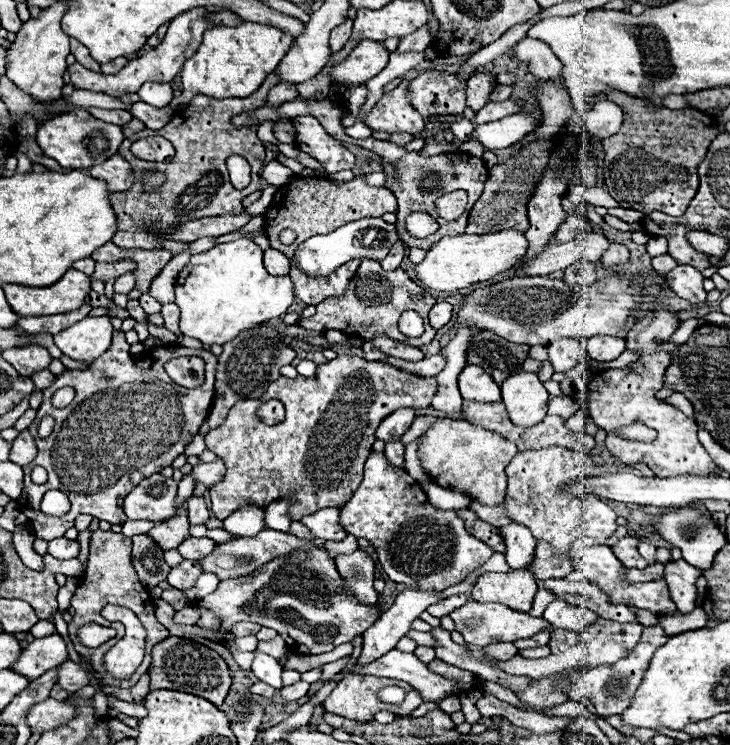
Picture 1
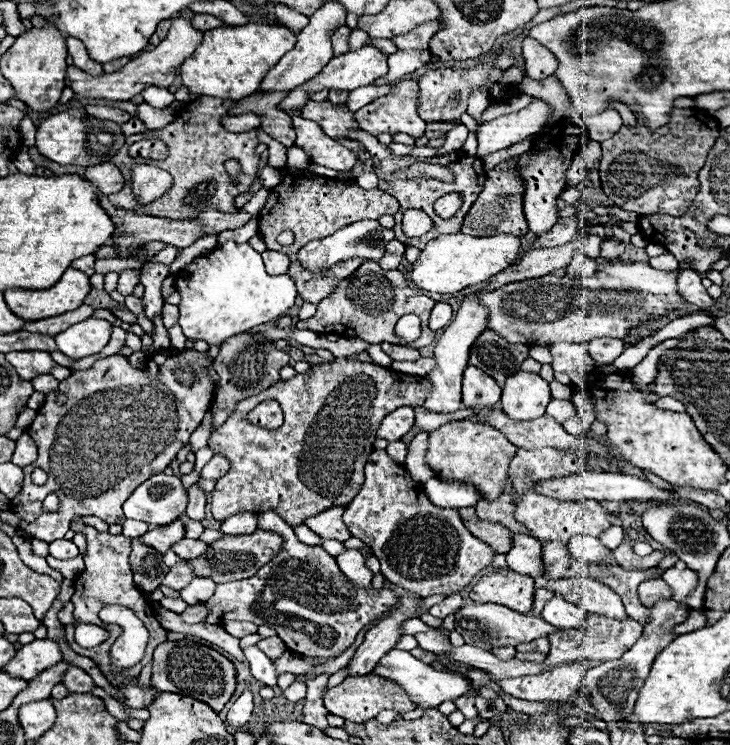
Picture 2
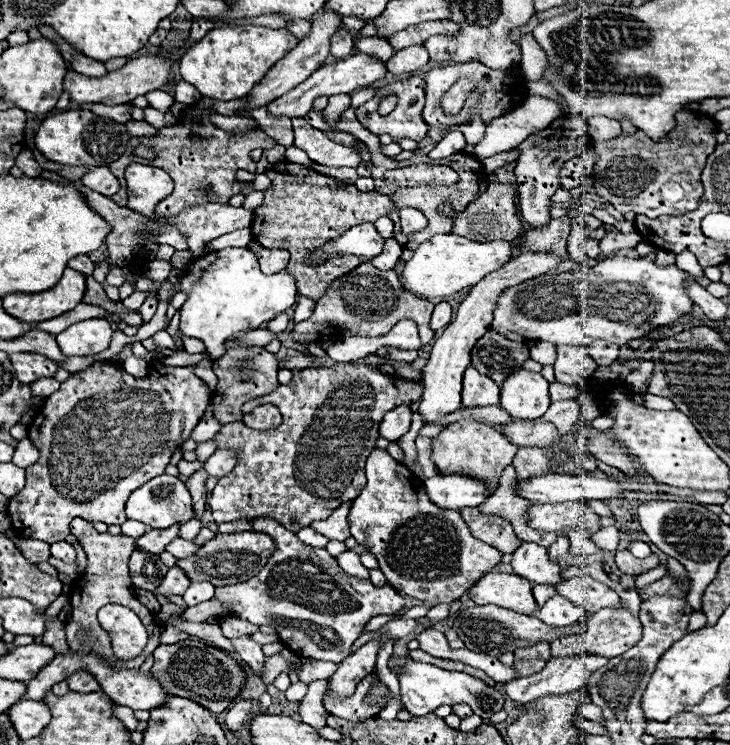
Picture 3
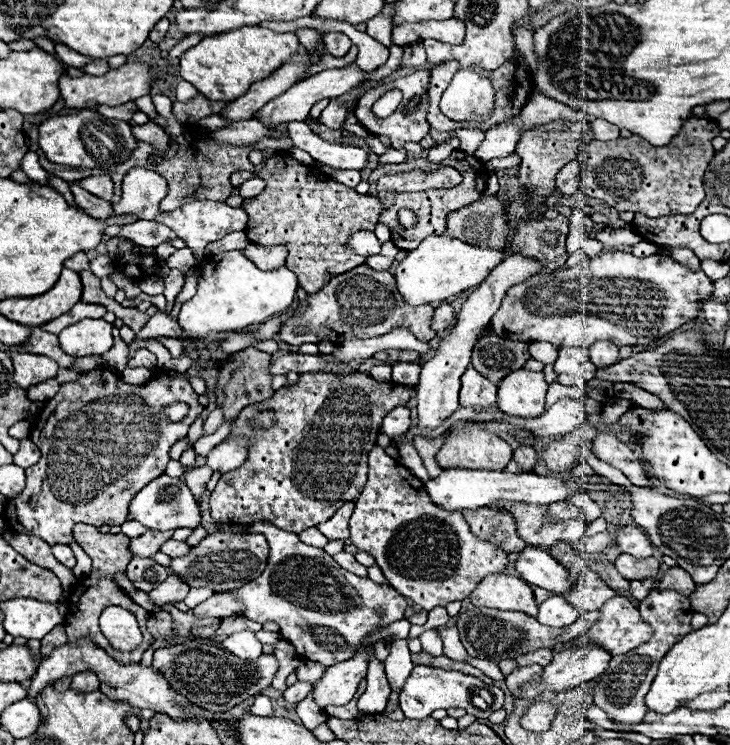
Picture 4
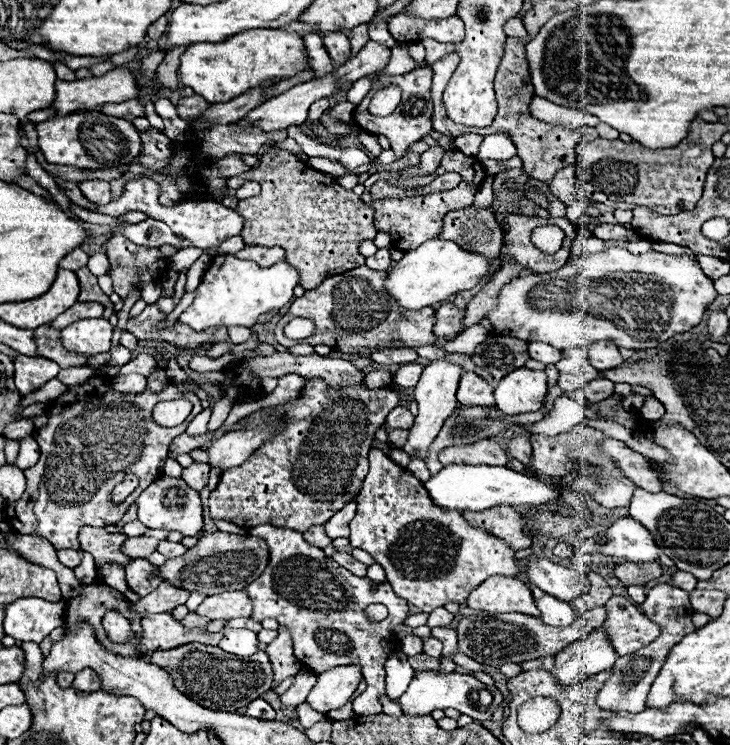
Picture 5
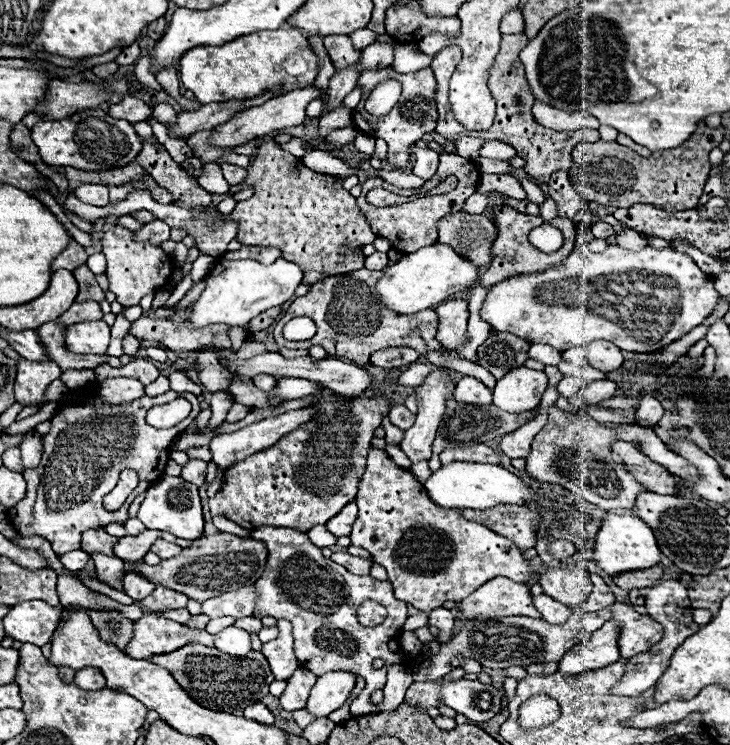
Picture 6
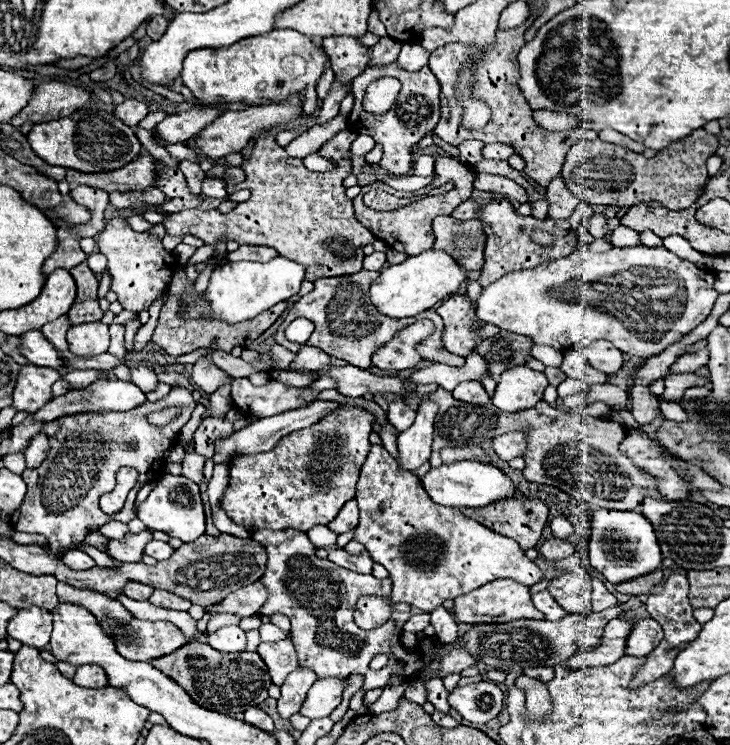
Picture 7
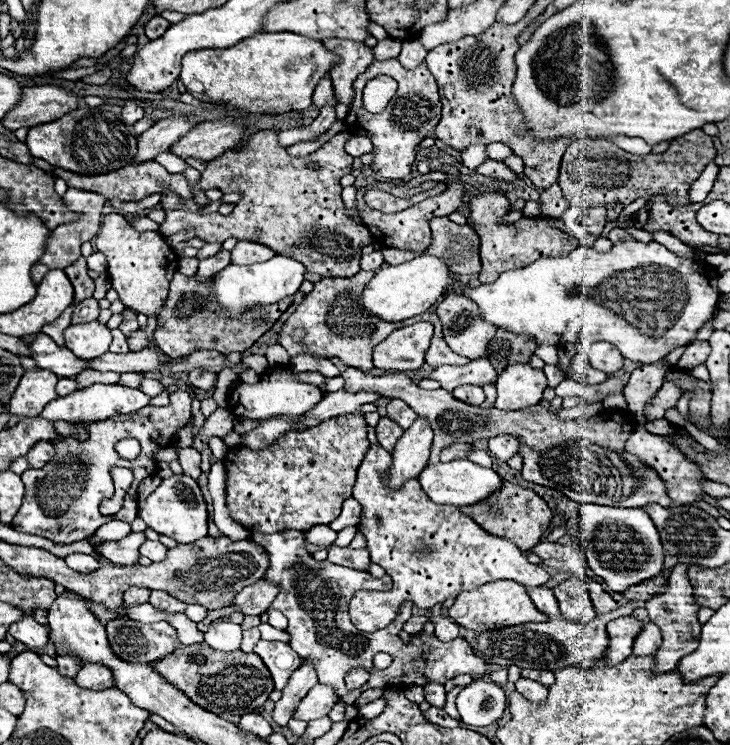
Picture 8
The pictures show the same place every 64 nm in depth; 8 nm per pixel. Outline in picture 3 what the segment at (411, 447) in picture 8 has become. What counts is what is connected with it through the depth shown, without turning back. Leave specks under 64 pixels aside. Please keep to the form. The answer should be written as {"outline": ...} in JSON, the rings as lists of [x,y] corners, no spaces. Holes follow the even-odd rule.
{"outline":[[[526,252],[526,254],[518,254],[514,258],[510,258],[504,266],[500,266],[498,270],[490,272],[482,282],[478,282],[470,294],[464,298],[464,302],[460,304],[454,322],[444,330],[444,334],[436,340],[434,348],[432,348],[432,356],[428,358],[428,364],[422,370],[422,400],[418,406],[418,412],[422,416],[424,422],[436,422],[446,414],[452,414],[456,410],[460,410],[460,390],[462,390],[462,376],[464,370],[470,366],[470,350],[474,348],[474,344],[478,342],[478,338],[482,338],[490,324],[492,324],[492,312],[496,308],[496,300],[498,296],[510,288],[516,286],[524,280],[536,278],[546,274],[550,268],[556,268],[560,264],[558,256],[554,254],[536,254],[536,252]]]}

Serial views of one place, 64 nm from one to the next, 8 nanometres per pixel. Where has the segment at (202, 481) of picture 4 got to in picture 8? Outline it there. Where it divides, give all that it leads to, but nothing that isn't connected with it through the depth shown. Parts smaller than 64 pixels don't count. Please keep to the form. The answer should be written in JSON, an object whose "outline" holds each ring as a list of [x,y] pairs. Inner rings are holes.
{"outline":[[[178,448],[178,462],[182,464],[186,476],[194,476],[194,480],[198,480],[198,476],[202,474],[200,470],[200,452],[194,448]]]}

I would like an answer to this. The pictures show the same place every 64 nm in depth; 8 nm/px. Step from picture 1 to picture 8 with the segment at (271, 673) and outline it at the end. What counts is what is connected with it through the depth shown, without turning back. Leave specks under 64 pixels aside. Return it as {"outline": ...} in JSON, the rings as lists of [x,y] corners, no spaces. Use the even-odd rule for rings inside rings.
{"outline":[[[228,620],[216,622],[214,626],[208,626],[208,630],[206,630],[206,642],[214,650],[222,650],[222,652],[238,650],[240,640],[242,640],[242,628]]]}

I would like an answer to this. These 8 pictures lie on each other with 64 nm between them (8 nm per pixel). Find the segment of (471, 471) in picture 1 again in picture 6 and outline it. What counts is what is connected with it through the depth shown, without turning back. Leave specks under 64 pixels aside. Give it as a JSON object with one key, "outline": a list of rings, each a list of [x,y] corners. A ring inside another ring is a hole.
{"outline":[[[476,444],[470,448],[446,448],[440,452],[440,462],[484,462],[484,464],[498,464],[498,454],[488,448],[486,444]]]}

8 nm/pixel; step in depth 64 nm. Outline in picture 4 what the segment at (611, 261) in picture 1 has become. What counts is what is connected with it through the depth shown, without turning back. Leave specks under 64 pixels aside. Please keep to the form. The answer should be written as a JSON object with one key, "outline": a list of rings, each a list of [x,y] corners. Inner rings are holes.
{"outline":[[[606,226],[606,228],[598,230],[598,232],[596,232],[596,238],[598,238],[608,250],[618,248],[620,244],[632,246],[632,244],[638,244],[638,242],[642,240],[642,238],[640,238],[636,232],[632,232],[632,230],[626,230],[626,228],[612,228],[612,226]]]}

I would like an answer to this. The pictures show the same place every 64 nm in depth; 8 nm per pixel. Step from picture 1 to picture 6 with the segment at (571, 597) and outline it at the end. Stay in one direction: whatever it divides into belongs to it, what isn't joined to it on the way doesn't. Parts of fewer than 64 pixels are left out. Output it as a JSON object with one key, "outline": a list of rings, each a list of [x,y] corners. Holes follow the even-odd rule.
{"outline":[[[590,574],[594,590],[590,594],[590,598],[586,600],[586,604],[580,606],[582,612],[596,612],[596,610],[604,610],[608,606],[614,604],[614,594],[610,592],[610,588],[604,584],[604,580],[598,574]]]}

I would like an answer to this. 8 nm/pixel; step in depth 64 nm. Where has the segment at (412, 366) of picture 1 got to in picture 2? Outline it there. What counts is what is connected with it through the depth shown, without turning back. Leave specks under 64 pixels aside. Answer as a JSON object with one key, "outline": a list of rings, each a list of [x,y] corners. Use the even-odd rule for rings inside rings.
{"outline":[[[420,358],[416,362],[392,362],[392,370],[396,372],[404,372],[404,374],[418,374],[418,376],[426,376],[432,368],[434,368],[434,358]]]}

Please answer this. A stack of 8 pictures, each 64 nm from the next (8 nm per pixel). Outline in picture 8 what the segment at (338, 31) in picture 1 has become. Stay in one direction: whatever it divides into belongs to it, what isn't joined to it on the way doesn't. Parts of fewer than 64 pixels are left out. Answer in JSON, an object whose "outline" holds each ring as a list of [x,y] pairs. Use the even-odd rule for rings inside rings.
{"outline":[[[340,38],[324,40],[324,46],[326,46],[326,50],[330,50],[330,52],[334,52],[334,54],[340,56],[340,64],[330,70],[330,78],[332,78],[336,102],[338,104],[350,104],[352,96],[354,96],[352,82],[374,60],[372,48],[368,48],[362,42],[340,40]]]}

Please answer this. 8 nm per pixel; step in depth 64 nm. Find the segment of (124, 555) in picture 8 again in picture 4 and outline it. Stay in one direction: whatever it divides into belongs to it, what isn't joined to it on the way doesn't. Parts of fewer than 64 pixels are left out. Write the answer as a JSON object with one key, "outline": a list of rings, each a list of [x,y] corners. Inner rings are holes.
{"outline":[[[146,530],[142,536],[130,540],[130,552],[134,556],[154,556],[160,546],[172,538],[172,532],[150,532]]]}

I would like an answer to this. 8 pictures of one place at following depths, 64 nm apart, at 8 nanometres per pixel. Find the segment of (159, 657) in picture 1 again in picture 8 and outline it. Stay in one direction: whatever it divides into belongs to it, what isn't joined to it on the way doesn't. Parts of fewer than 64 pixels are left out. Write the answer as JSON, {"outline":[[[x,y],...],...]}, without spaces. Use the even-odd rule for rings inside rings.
{"outline":[[[206,642],[176,648],[174,654],[154,664],[154,668],[170,684],[182,690],[194,704],[220,716],[244,716],[246,712],[260,708],[274,690],[274,682],[268,668],[262,664],[258,656],[254,656],[254,652],[218,652],[210,648]]]}

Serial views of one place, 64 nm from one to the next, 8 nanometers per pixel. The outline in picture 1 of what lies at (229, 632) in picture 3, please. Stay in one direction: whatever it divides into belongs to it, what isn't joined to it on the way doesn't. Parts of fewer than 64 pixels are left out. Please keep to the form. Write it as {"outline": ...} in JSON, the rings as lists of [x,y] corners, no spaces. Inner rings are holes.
{"outline":[[[238,622],[232,626],[232,634],[236,638],[242,638],[242,636],[248,636],[248,634],[256,634],[260,628],[260,624],[254,624],[254,622]]]}

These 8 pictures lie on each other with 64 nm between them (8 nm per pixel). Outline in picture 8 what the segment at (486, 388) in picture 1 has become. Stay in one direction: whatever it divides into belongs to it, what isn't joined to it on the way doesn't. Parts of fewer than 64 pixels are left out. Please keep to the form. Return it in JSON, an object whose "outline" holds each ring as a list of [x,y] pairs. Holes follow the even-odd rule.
{"outline":[[[470,384],[456,388],[456,390],[452,392],[452,396],[454,396],[456,400],[462,400],[462,402],[472,404],[472,406],[480,406],[480,404],[484,402],[484,392],[482,392],[482,388],[480,388],[480,386],[470,386]]]}

